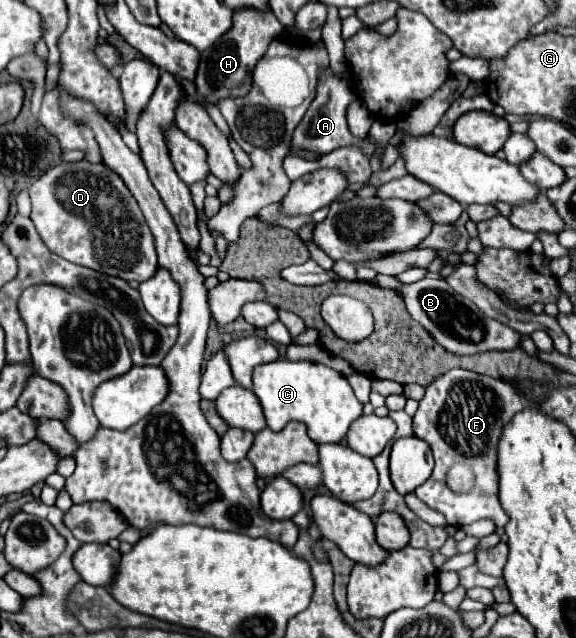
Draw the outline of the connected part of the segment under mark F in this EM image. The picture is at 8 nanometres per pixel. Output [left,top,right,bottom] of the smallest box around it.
[414,368,532,528]

